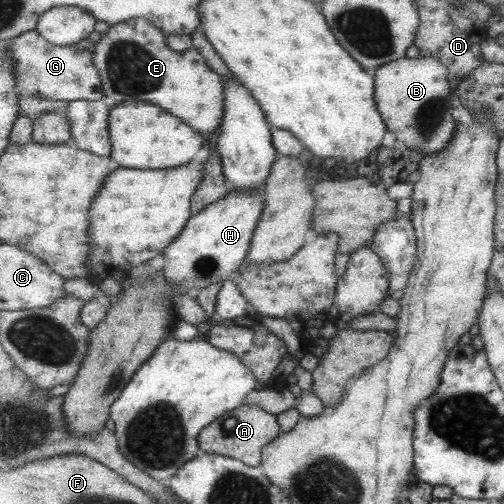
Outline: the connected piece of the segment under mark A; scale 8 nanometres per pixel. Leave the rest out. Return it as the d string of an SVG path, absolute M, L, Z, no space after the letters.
M257 404L243 405L227 411L215 422L209 424L200 432L200 447L202 451L230 456L253 467L262 464L264 448L272 443L280 434L281 426L277 424L277 415L267 412Z

